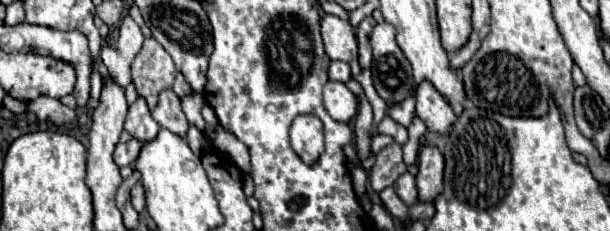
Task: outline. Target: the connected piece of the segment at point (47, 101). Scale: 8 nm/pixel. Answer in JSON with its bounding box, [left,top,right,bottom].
[28,95,76,125]

